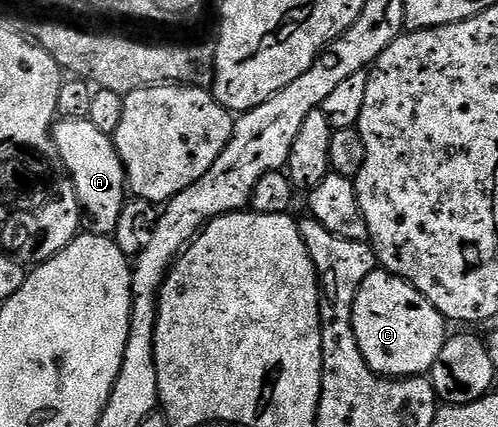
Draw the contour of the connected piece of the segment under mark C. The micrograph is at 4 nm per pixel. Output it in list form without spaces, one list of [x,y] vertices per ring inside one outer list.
[[[376,270],[361,282],[353,302],[353,334],[365,362],[380,376],[421,376],[430,373],[449,335],[448,321],[407,280]]]

